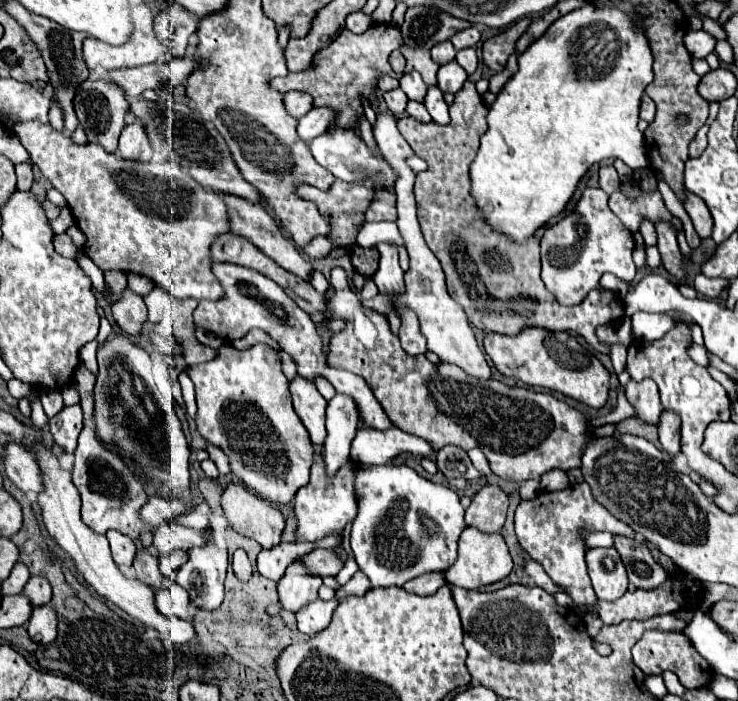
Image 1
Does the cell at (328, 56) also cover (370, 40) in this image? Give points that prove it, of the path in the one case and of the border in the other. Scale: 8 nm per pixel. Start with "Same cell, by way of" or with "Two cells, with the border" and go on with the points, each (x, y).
Same cell, by way of (348, 45)

